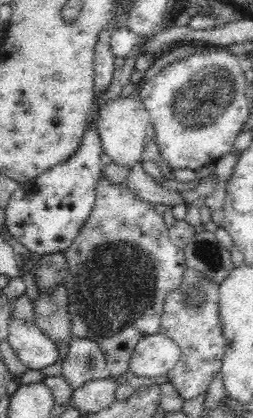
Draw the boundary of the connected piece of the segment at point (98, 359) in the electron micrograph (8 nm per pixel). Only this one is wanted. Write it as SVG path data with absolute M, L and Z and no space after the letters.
M75 337L69 342L69 351L62 363L62 376L68 381L72 389L79 389L85 382L94 379L107 379L110 377L110 369L107 369L105 354L92 338Z

